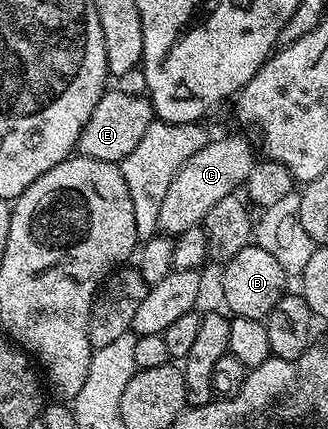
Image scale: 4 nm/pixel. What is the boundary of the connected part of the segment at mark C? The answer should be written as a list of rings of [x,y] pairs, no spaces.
[[[231,134],[228,138],[212,137],[173,176],[173,184],[165,191],[165,200],[161,200],[161,213],[157,215],[158,229],[167,236],[178,236],[185,228],[200,225],[203,217],[217,204],[217,200],[225,200],[225,196],[236,193],[246,183],[249,172],[255,167],[257,155],[251,146],[239,134]]]

